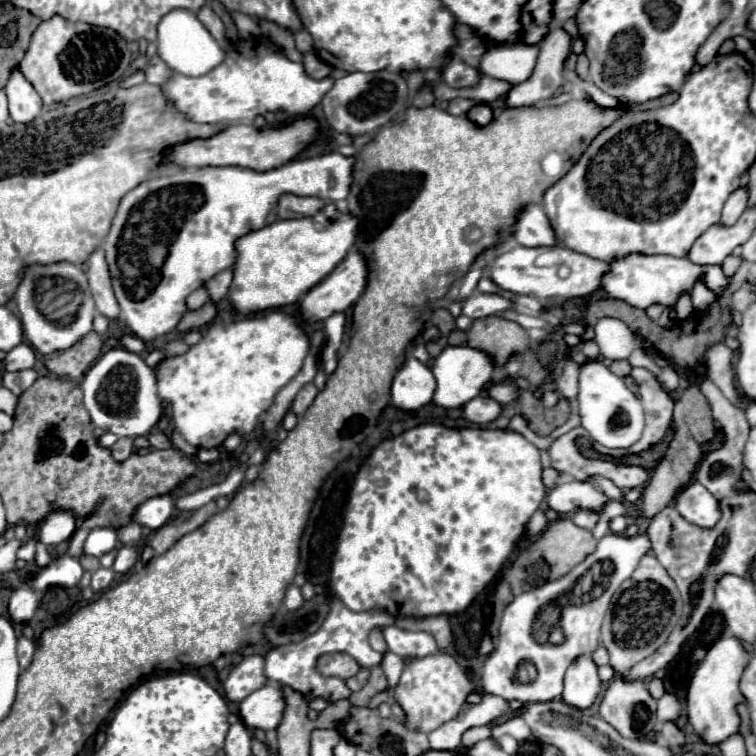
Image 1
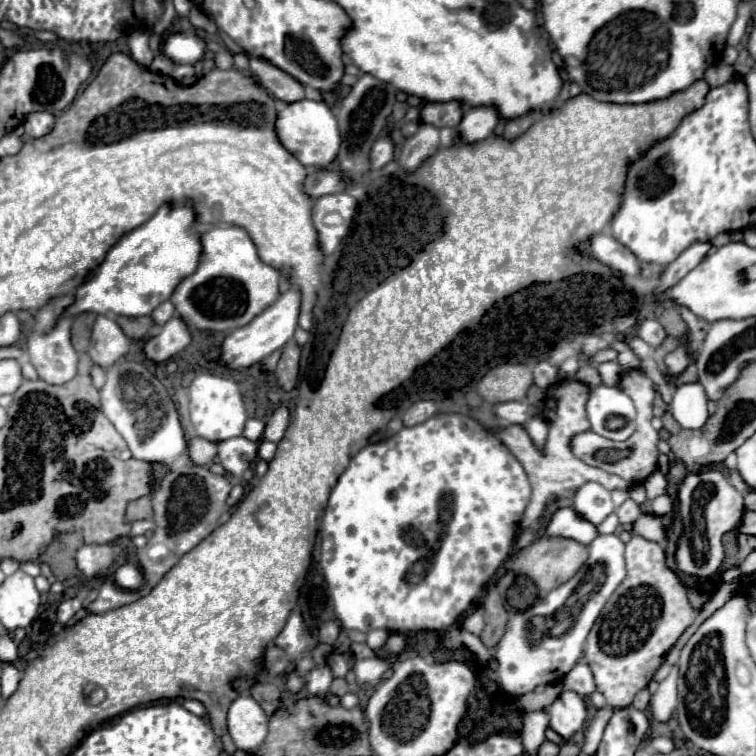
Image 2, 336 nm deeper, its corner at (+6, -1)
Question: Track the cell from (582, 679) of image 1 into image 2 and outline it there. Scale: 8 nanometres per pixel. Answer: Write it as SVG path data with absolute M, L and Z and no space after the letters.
M563 688L557 700L551 704L549 716L551 716L551 728L565 740L569 740L577 730L585 726L587 720L585 700L577 692Z

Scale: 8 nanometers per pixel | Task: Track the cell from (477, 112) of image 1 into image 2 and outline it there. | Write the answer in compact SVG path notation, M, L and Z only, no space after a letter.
M429 102L421 110L421 122L435 124L437 128L457 128L463 118L461 102Z

